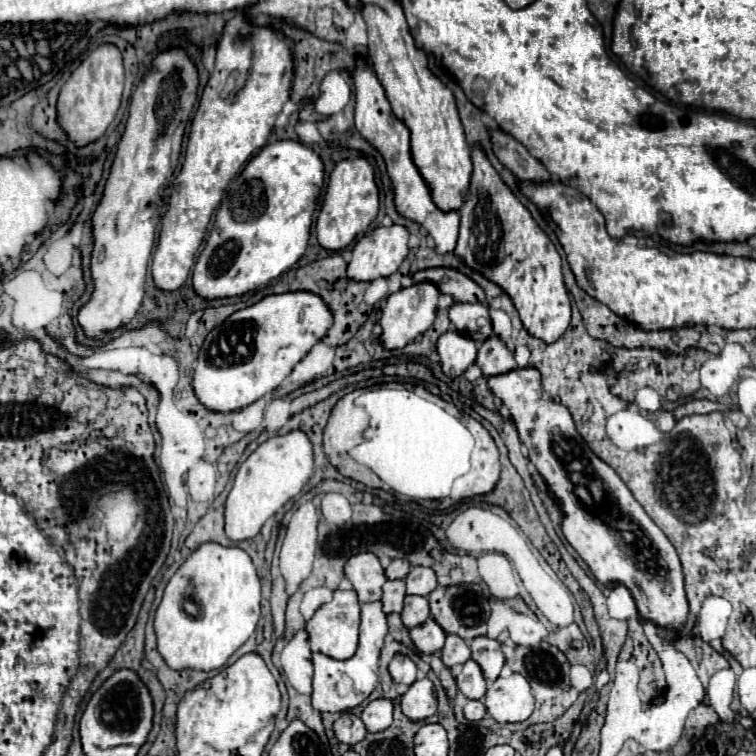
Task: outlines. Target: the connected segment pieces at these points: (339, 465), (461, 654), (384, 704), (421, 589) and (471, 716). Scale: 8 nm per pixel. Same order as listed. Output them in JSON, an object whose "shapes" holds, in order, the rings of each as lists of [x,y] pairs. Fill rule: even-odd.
{"shapes":[[[[360,391],[344,395],[332,409],[332,415],[328,419],[328,425],[324,429],[324,453],[328,461],[344,475],[354,481],[358,481],[360,475],[360,465],[348,457],[348,449],[354,447],[354,437],[358,437],[358,409],[354,409],[354,399],[358,397]]],[[[448,635],[446,643],[440,651],[440,659],[446,667],[454,667],[454,665],[464,665],[470,659],[470,647],[466,641],[462,641],[460,637]]],[[[388,699],[370,701],[362,711],[360,719],[364,721],[368,733],[378,733],[388,729],[392,725],[392,701]]],[[[412,567],[408,577],[404,579],[406,583],[406,593],[408,595],[430,595],[438,583],[436,583],[436,575],[432,569],[426,569],[426,567]]],[[[468,701],[464,705],[464,717],[468,721],[480,721],[486,717],[486,707],[482,701]]]]}

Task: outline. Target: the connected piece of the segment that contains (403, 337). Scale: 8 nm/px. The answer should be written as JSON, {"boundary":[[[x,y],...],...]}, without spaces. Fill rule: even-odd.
{"boundary":[[[422,283],[422,285],[412,285],[408,289],[400,289],[398,293],[392,293],[382,309],[382,317],[380,317],[380,327],[382,327],[382,347],[392,351],[392,349],[402,349],[408,343],[412,343],[418,335],[426,333],[430,329],[430,325],[436,319],[436,301],[438,301],[440,293],[438,289],[434,289],[434,285],[430,283]]]}

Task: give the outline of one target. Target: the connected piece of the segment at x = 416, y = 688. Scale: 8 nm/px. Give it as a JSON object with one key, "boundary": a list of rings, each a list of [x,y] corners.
{"boundary":[[[428,677],[414,681],[402,695],[400,707],[410,721],[424,721],[426,717],[432,717],[436,713],[436,695],[432,681]]]}

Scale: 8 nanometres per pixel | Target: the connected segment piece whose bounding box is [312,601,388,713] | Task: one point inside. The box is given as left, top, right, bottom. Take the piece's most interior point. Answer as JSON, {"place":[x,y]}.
{"place":[338,686]}

